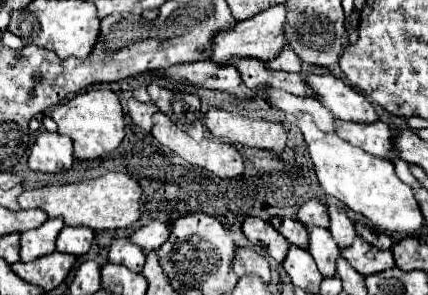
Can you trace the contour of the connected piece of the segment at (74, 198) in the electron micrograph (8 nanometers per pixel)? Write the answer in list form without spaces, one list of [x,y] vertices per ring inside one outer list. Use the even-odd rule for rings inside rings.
[[[107,172],[95,180],[85,180],[79,184],[53,184],[37,190],[25,190],[19,196],[21,208],[41,208],[49,218],[63,216],[65,226],[89,226],[93,230],[113,230],[127,228],[135,224],[141,216],[141,186],[135,178],[123,172]]]

